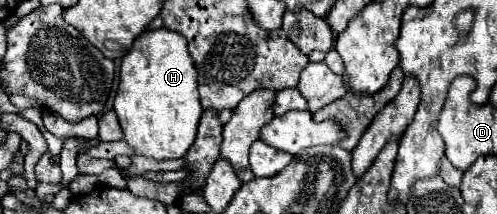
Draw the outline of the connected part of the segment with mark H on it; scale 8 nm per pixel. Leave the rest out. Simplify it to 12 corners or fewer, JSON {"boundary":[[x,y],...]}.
{"boundary":[[141,33],[115,113],[135,155],[183,157],[203,107],[187,41]]}

